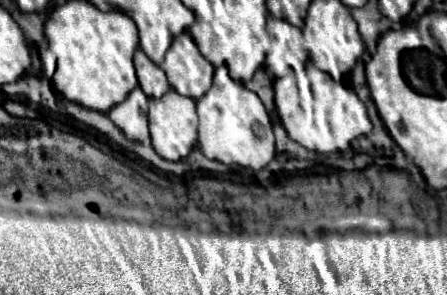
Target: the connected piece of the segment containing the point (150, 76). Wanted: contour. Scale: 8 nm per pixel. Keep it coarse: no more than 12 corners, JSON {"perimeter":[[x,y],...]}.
{"perimeter":[[140,48],[134,54],[136,76],[148,98],[170,90],[166,74]]}

